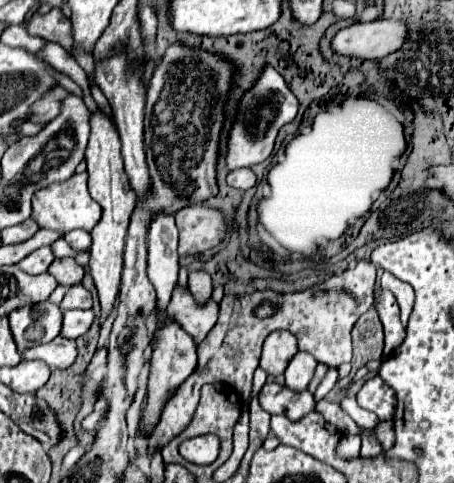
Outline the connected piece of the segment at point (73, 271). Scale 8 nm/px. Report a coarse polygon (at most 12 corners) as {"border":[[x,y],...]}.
{"border":[[57,258],[49,272],[61,286],[81,284],[85,268],[75,258]]}

